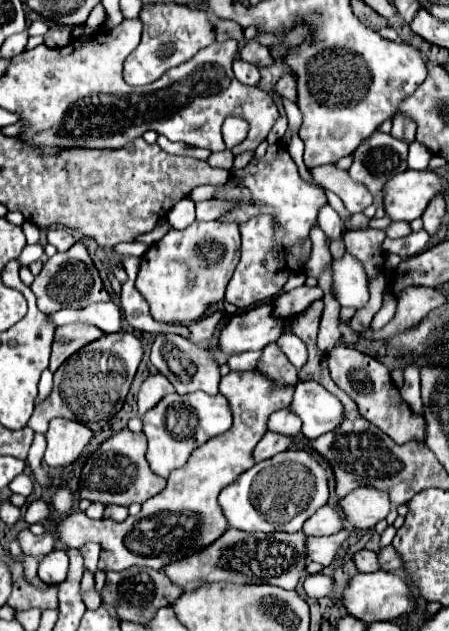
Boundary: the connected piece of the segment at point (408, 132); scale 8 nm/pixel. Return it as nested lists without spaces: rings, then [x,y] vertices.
[[[396,115],[396,117],[392,118],[392,123],[394,123],[394,127],[392,127],[390,134],[392,137],[396,137],[396,139],[402,139],[402,141],[406,141],[406,143],[412,143],[414,141],[414,133],[416,133],[416,125],[408,119],[408,117],[402,117],[402,115]]]

